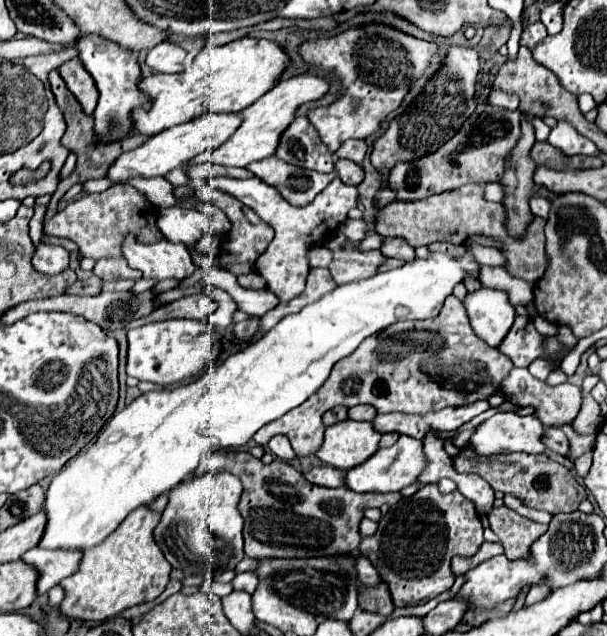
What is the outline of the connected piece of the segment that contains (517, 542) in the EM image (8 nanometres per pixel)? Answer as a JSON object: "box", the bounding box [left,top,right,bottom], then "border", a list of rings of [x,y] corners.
{"box":[488,506,546,560],"border":[[[500,506],[488,514],[490,530],[502,540],[504,554],[510,560],[530,558],[530,546],[546,532],[546,524],[532,522],[506,506]]]}

